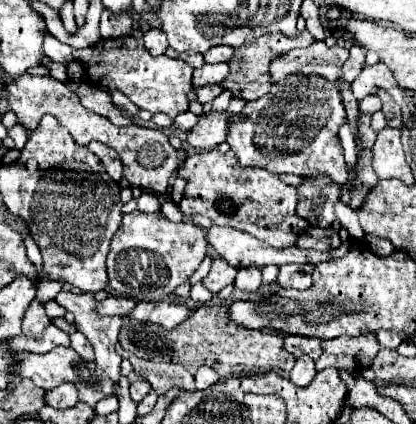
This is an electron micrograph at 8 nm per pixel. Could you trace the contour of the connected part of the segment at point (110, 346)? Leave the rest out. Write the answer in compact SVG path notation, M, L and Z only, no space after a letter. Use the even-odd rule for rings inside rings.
M58 292L56 302L64 306L68 312L76 316L76 328L86 334L86 338L94 344L96 366L114 382L114 396L118 394L118 378L120 378L120 356L114 352L118 342L118 332L122 326L122 318L96 314L94 296L76 296L72 292Z

